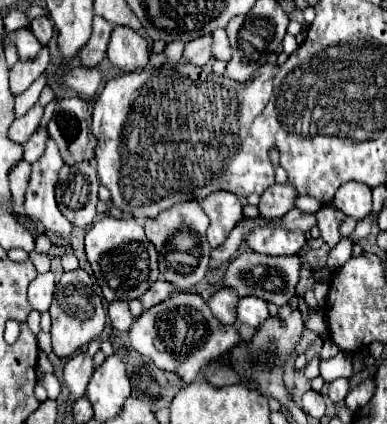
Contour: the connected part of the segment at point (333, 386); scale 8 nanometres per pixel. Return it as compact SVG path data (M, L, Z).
M336 378L336 380L328 382L326 386L328 386L328 398L332 402L336 402L336 404L344 402L344 398L348 394L348 380L346 378Z

